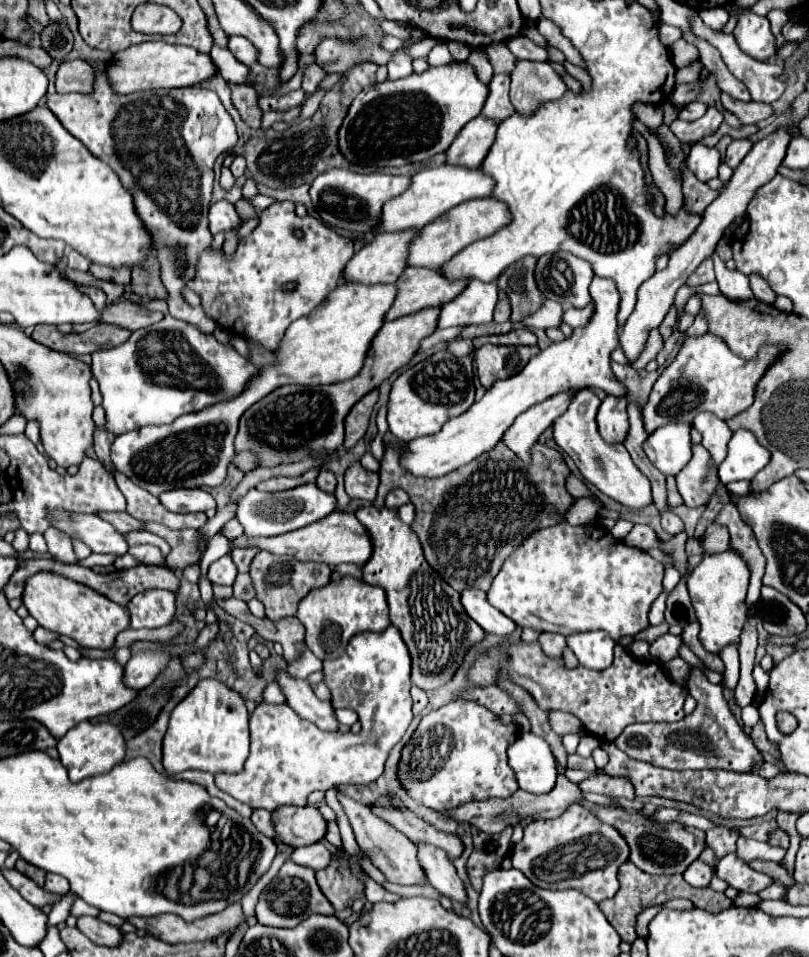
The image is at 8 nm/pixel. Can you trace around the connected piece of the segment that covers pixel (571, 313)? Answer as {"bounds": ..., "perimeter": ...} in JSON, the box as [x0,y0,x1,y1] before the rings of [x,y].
{"bounds":[562,302,594,328],"perimeter":[[[590,302],[590,304],[588,304],[586,308],[582,308],[582,310],[566,308],[566,310],[564,310],[562,320],[564,320],[566,324],[570,324],[572,328],[578,328],[578,326],[584,326],[584,324],[592,318],[592,314],[594,314],[594,304]]]}

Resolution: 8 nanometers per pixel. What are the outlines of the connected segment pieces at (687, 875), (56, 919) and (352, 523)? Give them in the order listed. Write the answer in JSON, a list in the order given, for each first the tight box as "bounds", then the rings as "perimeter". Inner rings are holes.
[{"bounds":[684,860,714,888],"perimeter":[[[694,860],[686,872],[684,872],[684,880],[690,884],[690,886],[698,886],[698,888],[704,888],[710,884],[710,878],[714,876],[714,868],[702,860]]]},{"bounds":[46,892,76,930],"perimeter":[[[68,892],[66,894],[66,898],[64,900],[60,900],[54,908],[52,908],[52,912],[48,914],[48,924],[46,924],[46,930],[48,928],[52,928],[52,926],[56,926],[56,924],[60,924],[60,922],[64,922],[66,918],[68,918],[68,910],[70,910],[70,906],[72,906],[72,902],[76,900],[76,894],[74,892]]]},{"bounds":[233,510,372,568],"perimeter":[[[340,510],[332,512],[324,520],[318,520],[318,524],[308,524],[306,528],[286,532],[282,536],[249,538],[243,534],[233,540],[233,545],[235,548],[260,548],[260,550],[274,552],[274,554],[290,554],[302,562],[324,562],[330,568],[342,562],[354,562],[358,566],[364,566],[372,554],[372,544],[370,544],[370,536],[366,528],[358,522],[354,514],[344,514]]]}]

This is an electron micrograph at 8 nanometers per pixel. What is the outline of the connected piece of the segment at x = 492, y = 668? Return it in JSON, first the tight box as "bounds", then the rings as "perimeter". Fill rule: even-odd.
{"bounds":[468,642,688,742],"perimeter":[[[538,642],[500,644],[476,658],[468,678],[474,686],[492,686],[508,678],[524,688],[542,710],[570,712],[590,734],[606,742],[616,740],[626,726],[636,722],[678,722],[686,716],[682,710],[688,696],[686,684],[674,682],[660,664],[634,658],[620,644],[616,644],[614,662],[606,670],[590,670],[586,666],[566,668],[562,658],[546,656]]]}

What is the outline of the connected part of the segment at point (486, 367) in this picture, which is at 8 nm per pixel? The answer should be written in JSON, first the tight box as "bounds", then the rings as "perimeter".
{"bounds":[474,346,540,388],"perimeter":[[[482,346],[474,350],[476,372],[480,384],[490,388],[500,378],[510,378],[518,374],[532,356],[540,352],[538,346]]]}

